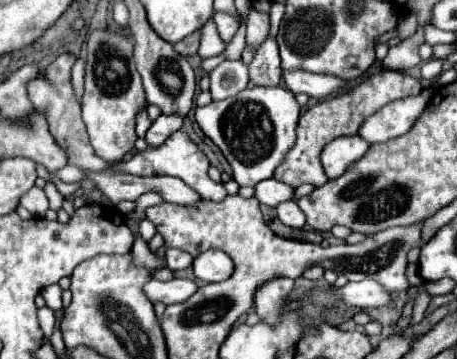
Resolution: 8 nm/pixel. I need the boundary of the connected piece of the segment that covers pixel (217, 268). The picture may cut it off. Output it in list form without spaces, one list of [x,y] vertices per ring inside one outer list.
[[[210,249],[202,255],[198,255],[192,263],[194,267],[194,275],[206,283],[216,283],[216,281],[224,281],[232,275],[234,271],[234,263],[232,259],[218,249]]]

